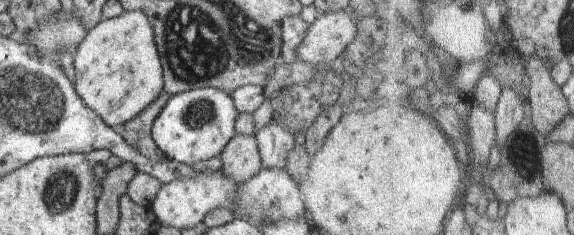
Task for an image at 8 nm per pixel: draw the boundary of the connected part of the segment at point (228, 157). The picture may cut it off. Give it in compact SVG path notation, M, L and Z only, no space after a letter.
M236 134L220 154L221 172L233 182L248 182L262 169L257 139L244 134Z

